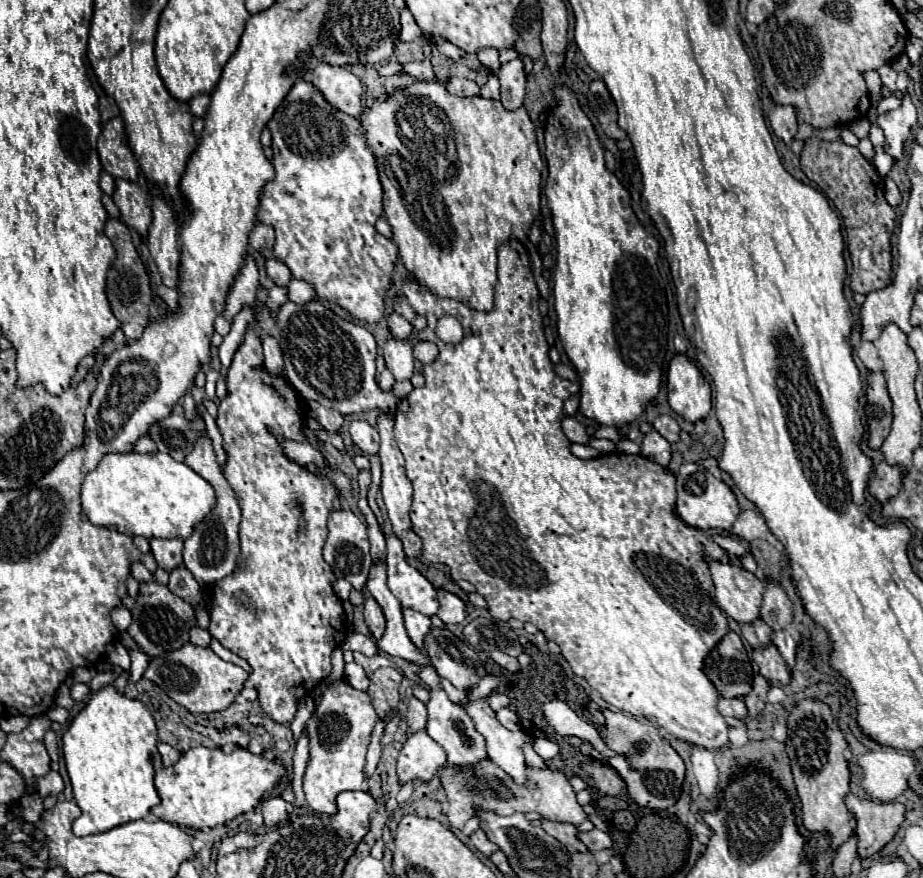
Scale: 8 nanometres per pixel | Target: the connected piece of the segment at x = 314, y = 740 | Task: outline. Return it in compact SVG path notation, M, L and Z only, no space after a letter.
M344 678L336 680L324 692L318 708L306 722L306 734L310 738L310 760L304 774L306 804L318 814L336 812L336 796L344 790L362 790L366 784L364 764L366 748L378 714L366 692L352 688Z

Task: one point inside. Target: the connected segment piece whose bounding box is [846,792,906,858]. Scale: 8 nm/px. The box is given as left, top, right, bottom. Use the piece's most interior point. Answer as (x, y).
(877, 821)

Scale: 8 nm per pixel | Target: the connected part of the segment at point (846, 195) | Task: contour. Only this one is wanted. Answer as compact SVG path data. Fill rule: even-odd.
M814 136L804 140L804 148L802 148L802 154L800 154L800 168L826 194L826 198L832 200L834 208L842 216L842 224L844 224L844 232L846 232L846 248L848 248L850 258L852 258L850 288L854 292L868 294L868 292L890 286L892 284L892 278L890 278L890 272L892 272L890 238L892 238L892 232L894 232L894 226L896 226L896 214L894 214L892 206L886 204L884 184L880 184L880 176L878 176L876 168L858 152L858 148L846 146L838 140L828 142L828 140L814 138Z

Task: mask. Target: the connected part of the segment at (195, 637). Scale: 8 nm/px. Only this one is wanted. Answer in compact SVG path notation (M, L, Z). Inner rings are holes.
M194 626L190 630L190 642L196 646L208 646L210 644L210 634L206 630L200 630L198 626Z

